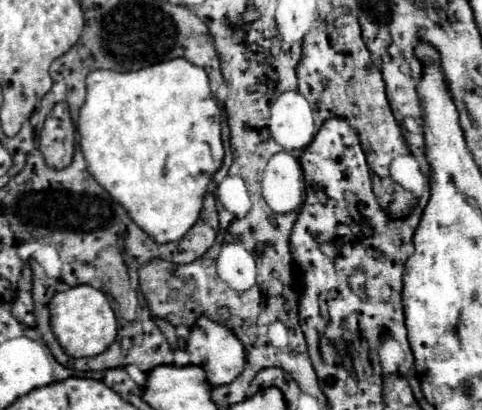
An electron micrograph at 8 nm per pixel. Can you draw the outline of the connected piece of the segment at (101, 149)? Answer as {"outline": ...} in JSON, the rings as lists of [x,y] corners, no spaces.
{"outline":[[[176,58],[138,72],[92,70],[86,76],[86,102],[80,110],[78,132],[92,178],[96,178],[96,182],[128,210],[128,216],[152,240],[158,244],[176,242],[196,224],[208,184],[220,170],[224,158],[220,108],[212,98],[204,68],[198,68],[184,58]]]}

